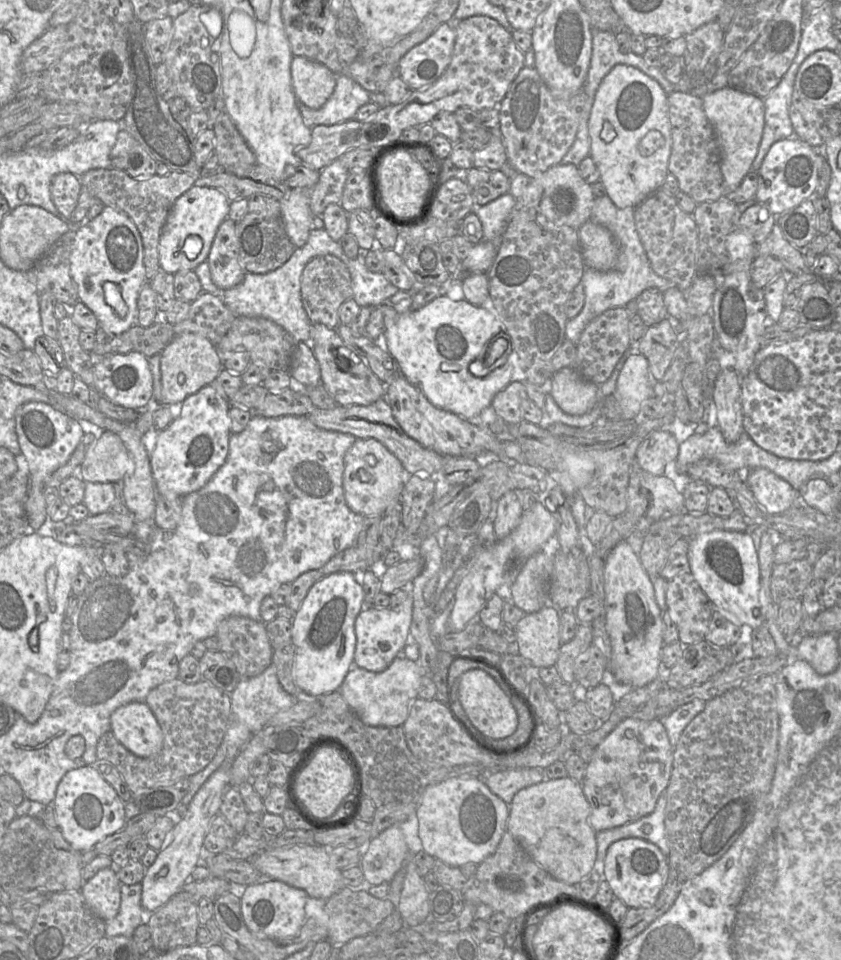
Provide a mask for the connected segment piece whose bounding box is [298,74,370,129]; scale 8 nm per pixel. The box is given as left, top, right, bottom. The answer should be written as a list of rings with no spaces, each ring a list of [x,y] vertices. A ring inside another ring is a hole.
[[[346,74],[336,75],[336,86],[333,94],[320,109],[311,109],[298,102],[304,124],[310,129],[318,125],[335,125],[352,120],[357,110],[370,102],[369,92]]]

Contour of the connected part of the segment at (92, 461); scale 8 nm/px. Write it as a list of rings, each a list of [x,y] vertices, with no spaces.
[[[103,431],[86,452],[79,476],[85,483],[122,483],[133,471],[133,460],[120,437]]]

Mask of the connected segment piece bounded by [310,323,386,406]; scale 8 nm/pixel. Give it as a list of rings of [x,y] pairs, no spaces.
[[[311,323],[310,347],[321,370],[321,383],[337,405],[370,405],[384,397],[386,385],[369,369],[367,364],[342,341],[336,330],[324,324]]]

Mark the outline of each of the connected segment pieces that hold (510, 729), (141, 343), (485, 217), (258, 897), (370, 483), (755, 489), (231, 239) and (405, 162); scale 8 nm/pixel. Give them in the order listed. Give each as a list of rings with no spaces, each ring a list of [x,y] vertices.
[[[469,669],[461,675],[458,685],[458,698],[465,716],[483,737],[504,739],[515,732],[518,717],[514,705],[493,677],[483,669]]]
[[[158,320],[152,326],[143,328],[133,325],[127,331],[115,335],[106,343],[97,343],[92,352],[93,359],[110,354],[127,354],[137,352],[150,358],[161,354],[166,346],[174,339],[173,325],[165,320]]]
[[[504,194],[485,205],[475,206],[473,212],[481,221],[484,240],[500,243],[516,204],[517,199],[511,194]]]
[[[267,880],[240,890],[241,911],[250,932],[257,938],[282,940],[296,936],[306,921],[308,894],[278,880]]]
[[[356,439],[344,456],[343,490],[347,506],[364,517],[383,515],[391,503],[401,502],[408,474],[399,459],[382,443],[373,439]]]
[[[767,469],[746,471],[745,481],[757,503],[770,515],[786,513],[802,504],[798,492],[787,481]]]
[[[229,218],[219,226],[207,262],[212,282],[218,288],[227,290],[242,282],[246,271],[239,256],[236,223]]]
[[[396,150],[384,155],[379,159],[375,173],[380,206],[399,216],[412,216],[419,212],[428,188],[428,176],[421,165],[407,152]]]

